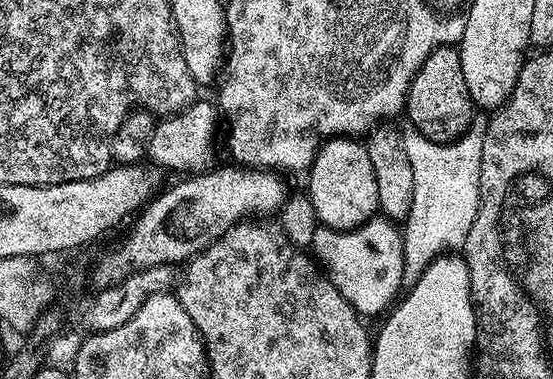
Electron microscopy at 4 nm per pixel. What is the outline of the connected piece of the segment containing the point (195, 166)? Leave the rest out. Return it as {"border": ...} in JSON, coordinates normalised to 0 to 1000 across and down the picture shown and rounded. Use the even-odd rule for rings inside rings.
{"border":[[[360,261],[331,298],[291,311],[275,346],[275,367],[264,375],[264,414],[293,451],[316,446],[322,456],[356,462],[389,443],[387,359],[394,351],[394,309],[398,290],[385,264]]]}

